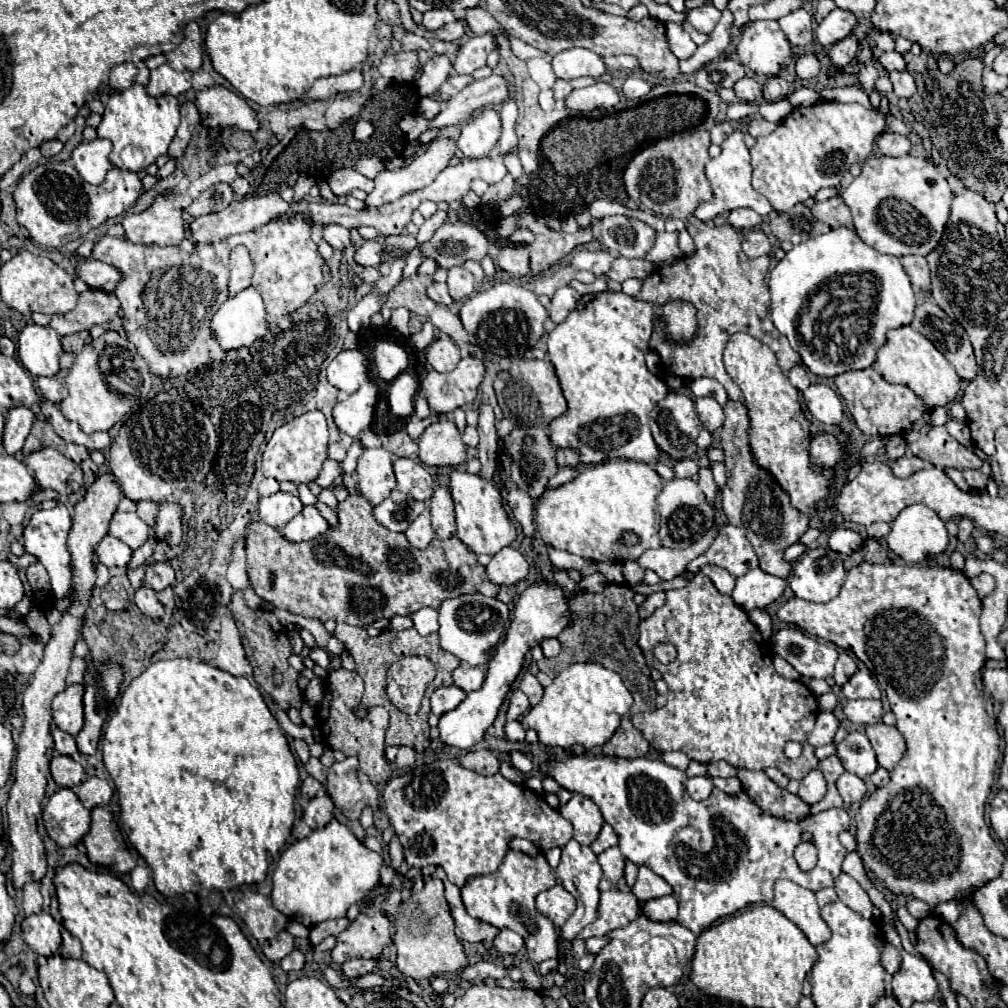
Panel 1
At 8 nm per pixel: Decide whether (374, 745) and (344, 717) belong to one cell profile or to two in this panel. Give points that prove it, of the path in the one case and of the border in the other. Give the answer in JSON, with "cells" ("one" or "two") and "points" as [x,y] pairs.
{"cells":"one","points":[[361,732]]}

